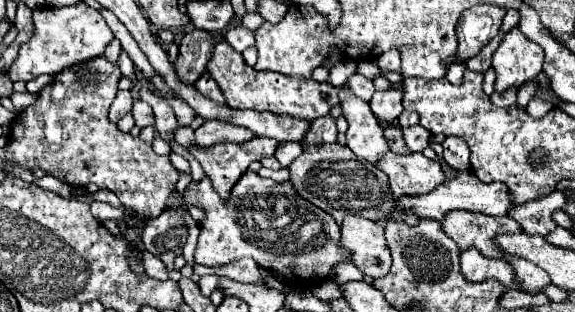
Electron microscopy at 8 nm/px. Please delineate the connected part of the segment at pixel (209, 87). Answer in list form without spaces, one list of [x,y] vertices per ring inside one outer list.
[[[205,71],[197,81],[195,81],[195,87],[203,93],[203,95],[207,95],[207,97],[211,97],[213,101],[219,101],[219,103],[225,103],[225,97],[223,97],[223,93],[221,93],[221,89],[219,89],[219,85],[215,83],[215,79],[211,77],[211,73],[209,71]]]

